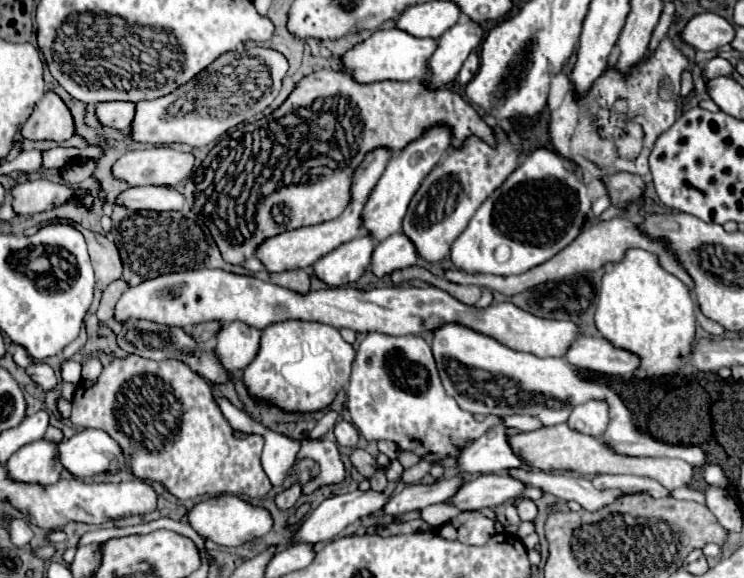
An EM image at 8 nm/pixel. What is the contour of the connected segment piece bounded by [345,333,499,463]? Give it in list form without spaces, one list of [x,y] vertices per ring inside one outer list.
[[[367,333],[361,341],[357,355],[353,359],[351,377],[345,387],[347,411],[351,415],[353,425],[367,441],[391,441],[399,447],[399,451],[411,451],[419,455],[419,459],[429,463],[441,463],[445,459],[457,459],[467,445],[479,439],[489,427],[493,427],[499,419],[489,415],[487,421],[475,421],[475,417],[463,411],[453,397],[449,397],[441,385],[435,359],[431,347],[425,339],[417,335],[383,335],[383,333]]]

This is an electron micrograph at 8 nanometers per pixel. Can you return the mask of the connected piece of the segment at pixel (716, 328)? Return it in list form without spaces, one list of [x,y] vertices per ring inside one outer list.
[[[697,307],[697,321],[701,323],[701,327],[703,327],[709,335],[713,335],[713,337],[723,337],[725,329],[723,329],[717,321],[711,321],[711,319],[703,317],[703,313],[701,313],[701,309],[699,309],[699,307]]]

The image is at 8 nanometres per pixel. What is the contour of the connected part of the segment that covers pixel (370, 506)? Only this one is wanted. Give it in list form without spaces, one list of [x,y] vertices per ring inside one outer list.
[[[351,491],[351,493],[345,493],[345,495],[337,495],[333,499],[325,499],[315,511],[309,513],[309,517],[303,521],[303,525],[295,529],[295,533],[293,533],[291,539],[295,543],[301,543],[301,541],[309,541],[309,543],[325,543],[325,541],[331,541],[347,525],[351,525],[351,523],[359,521],[361,517],[371,515],[377,509],[381,509],[383,503],[387,503],[387,497],[381,495],[381,493],[377,493],[377,491]]]

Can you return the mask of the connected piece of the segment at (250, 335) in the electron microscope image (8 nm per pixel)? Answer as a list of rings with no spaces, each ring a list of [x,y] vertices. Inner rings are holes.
[[[241,321],[225,323],[217,333],[217,355],[227,369],[245,369],[259,351],[261,331]]]

